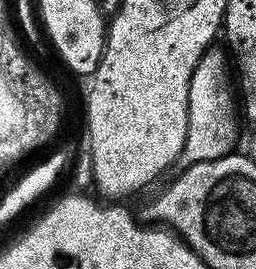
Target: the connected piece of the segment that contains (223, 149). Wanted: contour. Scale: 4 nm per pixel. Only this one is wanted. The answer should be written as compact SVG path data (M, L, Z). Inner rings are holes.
M214 44L205 50L199 63L192 70L191 84L188 88L188 128L185 148L174 163L176 171L201 162L214 162L236 149L239 124L235 120L235 84L233 68L228 51Z

